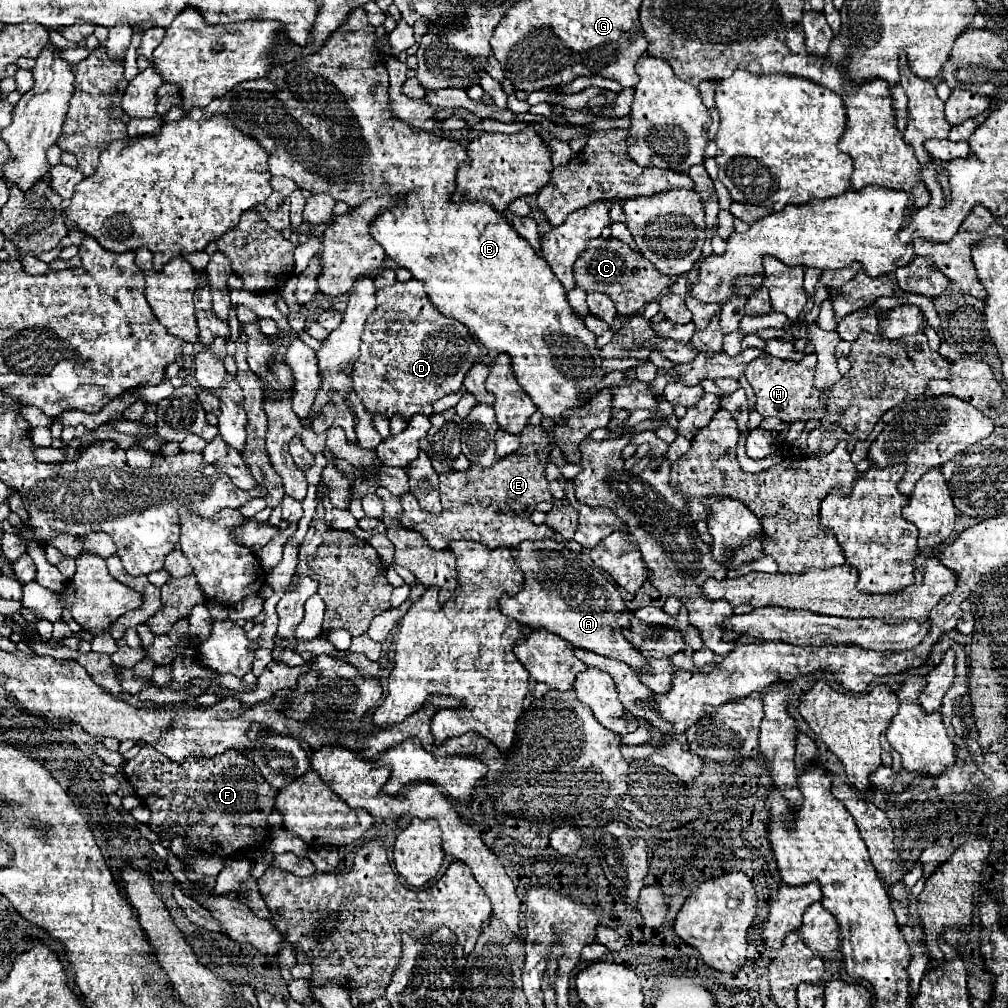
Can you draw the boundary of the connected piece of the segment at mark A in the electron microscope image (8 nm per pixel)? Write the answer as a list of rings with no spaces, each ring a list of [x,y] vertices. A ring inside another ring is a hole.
[[[555,540],[523,542],[515,548],[517,564],[525,576],[523,590],[509,598],[503,596],[501,612],[515,618],[527,628],[549,630],[575,648],[583,648],[601,656],[609,656],[629,664],[635,670],[651,672],[649,662],[639,650],[623,636],[623,630],[631,628],[631,614],[619,596],[617,586],[607,576],[593,568],[587,560],[571,552],[565,544]]]

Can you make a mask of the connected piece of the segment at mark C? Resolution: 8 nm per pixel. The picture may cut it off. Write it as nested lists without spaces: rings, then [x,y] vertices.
[[[597,238],[591,240],[589,246],[585,246],[583,254],[575,260],[573,266],[573,278],[575,286],[583,288],[585,292],[601,292],[607,294],[617,308],[617,314],[623,318],[629,318],[637,314],[645,304],[657,300],[673,282],[655,266],[651,266],[649,260],[645,260],[641,254],[633,252],[625,242],[615,238]]]

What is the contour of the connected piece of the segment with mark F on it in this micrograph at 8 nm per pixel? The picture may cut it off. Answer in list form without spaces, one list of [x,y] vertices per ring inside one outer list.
[[[143,746],[133,760],[125,762],[123,770],[137,796],[153,812],[147,824],[155,832],[167,832],[171,836],[177,834],[189,836],[185,840],[191,842],[195,850],[201,850],[205,854],[217,852],[223,858],[229,858],[247,848],[261,848],[263,842],[269,838],[269,830],[265,828],[267,828],[267,816],[275,808],[277,790],[263,780],[253,760],[249,760],[243,754],[237,754],[235,750],[227,750],[225,754],[219,754],[215,758],[187,758],[187,762],[183,764],[175,764],[163,754],[159,754],[153,746]]]

